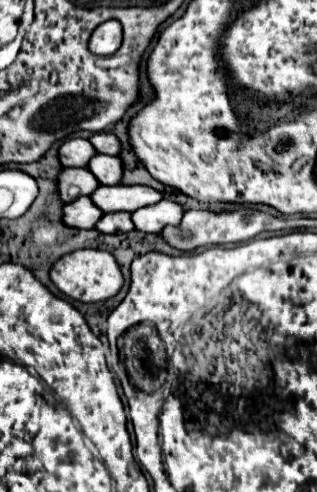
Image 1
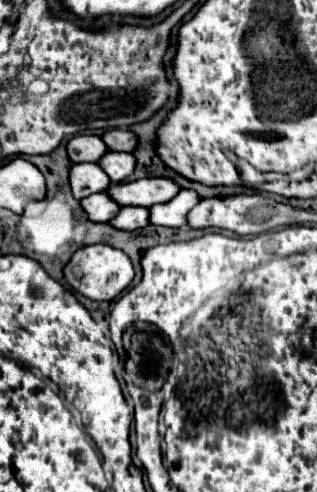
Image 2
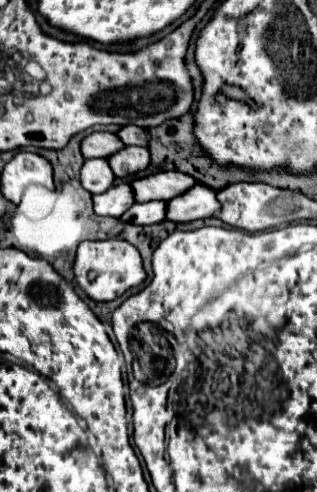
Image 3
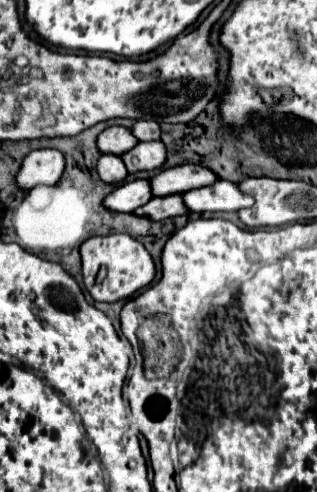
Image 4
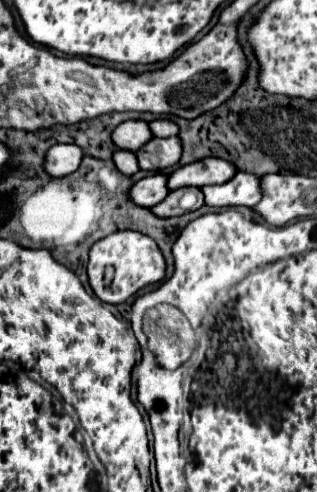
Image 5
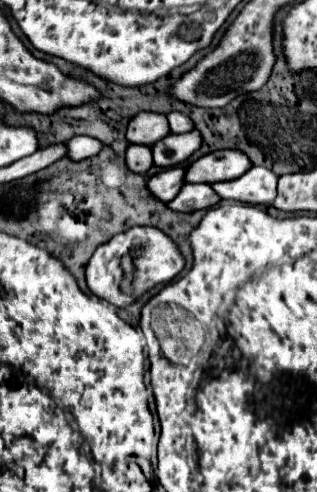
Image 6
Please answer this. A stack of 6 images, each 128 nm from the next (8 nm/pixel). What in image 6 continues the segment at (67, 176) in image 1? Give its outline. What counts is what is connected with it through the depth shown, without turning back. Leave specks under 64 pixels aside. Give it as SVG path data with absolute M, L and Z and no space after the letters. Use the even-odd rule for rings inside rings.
M130 144L126 150L126 164L132 172L146 174L152 168L152 148L146 144Z

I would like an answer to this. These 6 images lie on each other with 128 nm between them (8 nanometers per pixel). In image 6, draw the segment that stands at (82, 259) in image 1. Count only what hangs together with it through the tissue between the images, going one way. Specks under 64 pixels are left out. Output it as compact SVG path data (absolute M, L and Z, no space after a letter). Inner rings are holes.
M144 226L134 230L142 232L142 246L134 256L138 286L156 286L174 280L174 276L178 276L186 266L186 258L178 250L176 242L160 228ZM116 236L108 242L98 246L94 256L88 262L86 268L86 282L88 288L106 302L124 308L134 302L132 296L126 296L120 290L120 280L124 280L124 270L120 266L120 256L116 254ZM120 266L120 268L118 268ZM118 270L118 272L116 272Z

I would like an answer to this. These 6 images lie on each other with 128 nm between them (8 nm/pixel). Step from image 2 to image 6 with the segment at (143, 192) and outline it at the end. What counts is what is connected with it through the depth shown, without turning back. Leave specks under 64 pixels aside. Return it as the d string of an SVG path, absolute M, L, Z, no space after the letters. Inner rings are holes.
M236 148L218 150L192 162L186 170L186 182L214 184L222 180L236 180L248 172L248 168L252 168L252 160L244 156L244 152Z

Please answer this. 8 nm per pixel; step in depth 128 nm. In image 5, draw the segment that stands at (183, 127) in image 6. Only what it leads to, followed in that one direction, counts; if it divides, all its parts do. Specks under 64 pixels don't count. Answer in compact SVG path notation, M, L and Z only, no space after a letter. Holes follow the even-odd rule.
M158 118L154 122L150 122L150 128L154 132L154 136L158 138L168 138L168 136L176 136L180 132L180 126L168 118Z

